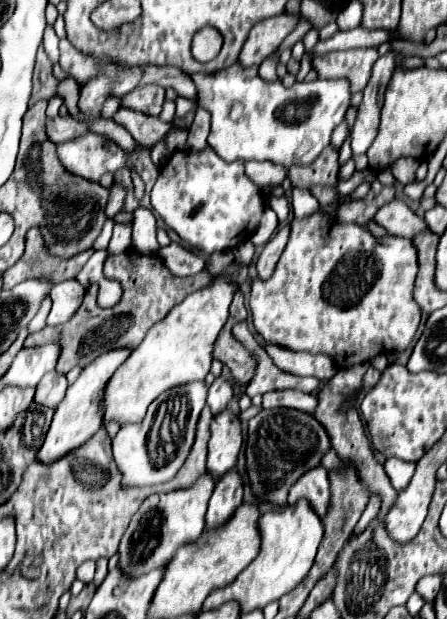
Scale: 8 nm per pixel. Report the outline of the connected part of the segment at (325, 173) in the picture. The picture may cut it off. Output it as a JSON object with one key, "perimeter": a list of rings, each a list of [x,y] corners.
{"perimeter":[[[327,147],[327,149],[323,149],[321,157],[317,157],[317,161],[313,161],[311,165],[291,165],[291,167],[287,167],[287,177],[289,177],[291,185],[305,187],[305,189],[309,189],[311,185],[335,187],[337,171],[339,171],[337,157],[339,157],[337,151]]]}

